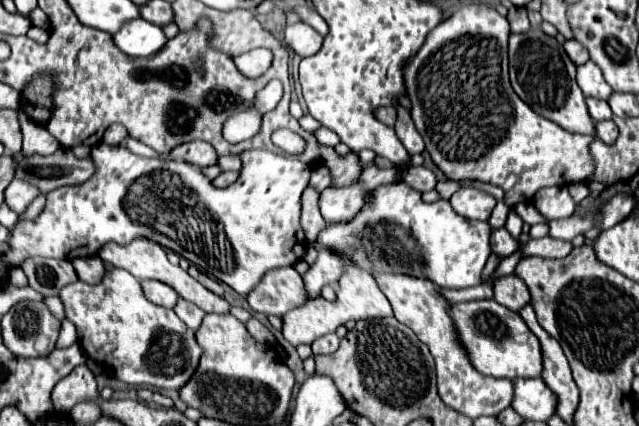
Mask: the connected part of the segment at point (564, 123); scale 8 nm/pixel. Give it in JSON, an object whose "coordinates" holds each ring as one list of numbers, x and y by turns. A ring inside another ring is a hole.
{"coordinates":[[540,29,526,33,510,33,508,37,508,75,516,95,538,115,554,121,566,131,594,135,594,121,590,121,586,101,578,83,574,81,576,65,562,53,562,43,548,37]]}

